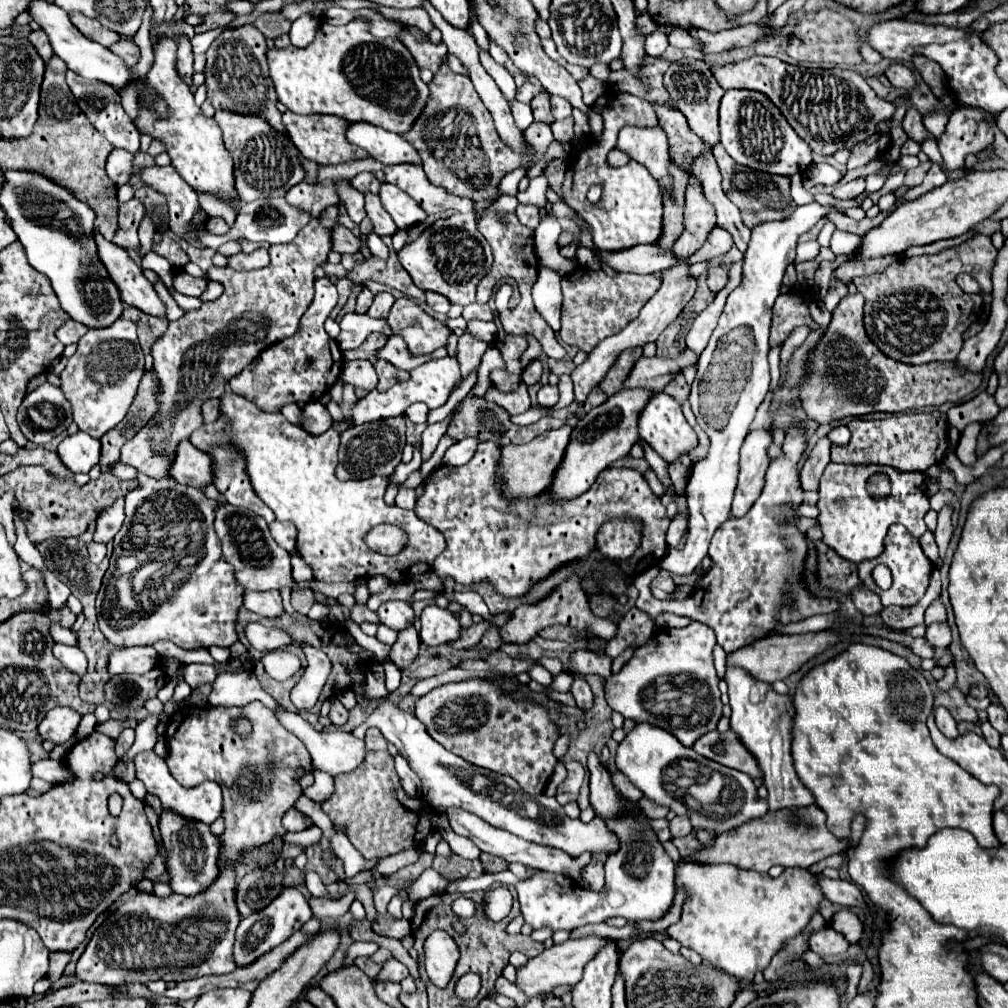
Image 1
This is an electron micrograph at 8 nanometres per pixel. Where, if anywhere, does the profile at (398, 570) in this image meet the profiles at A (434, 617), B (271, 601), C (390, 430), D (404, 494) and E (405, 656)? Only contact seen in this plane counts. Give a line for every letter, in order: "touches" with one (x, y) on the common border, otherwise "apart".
A: apart
B: apart
C: touches (350, 479)
D: touches (403, 508)
E: apart

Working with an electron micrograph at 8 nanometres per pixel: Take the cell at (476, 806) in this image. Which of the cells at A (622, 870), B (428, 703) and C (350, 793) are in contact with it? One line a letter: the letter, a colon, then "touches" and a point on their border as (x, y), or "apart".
A: touches (613, 834)
B: touches (470, 762)
C: touches (377, 730)

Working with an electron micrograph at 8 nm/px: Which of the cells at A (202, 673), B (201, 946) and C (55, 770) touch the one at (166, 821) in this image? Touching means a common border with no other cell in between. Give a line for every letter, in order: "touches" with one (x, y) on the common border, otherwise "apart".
A: apart
B: touches (198, 892)
C: apart

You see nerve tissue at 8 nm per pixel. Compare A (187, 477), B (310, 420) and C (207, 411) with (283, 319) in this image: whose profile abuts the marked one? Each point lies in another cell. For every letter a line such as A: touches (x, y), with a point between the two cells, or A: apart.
A: touches (175, 456)
B: apart
C: touches (202, 404)

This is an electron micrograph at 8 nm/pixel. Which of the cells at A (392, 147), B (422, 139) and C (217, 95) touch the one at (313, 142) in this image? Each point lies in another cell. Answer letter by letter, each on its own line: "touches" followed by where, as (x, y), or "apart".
A: touches (353, 143)
B: apart
C: touches (282, 120)

